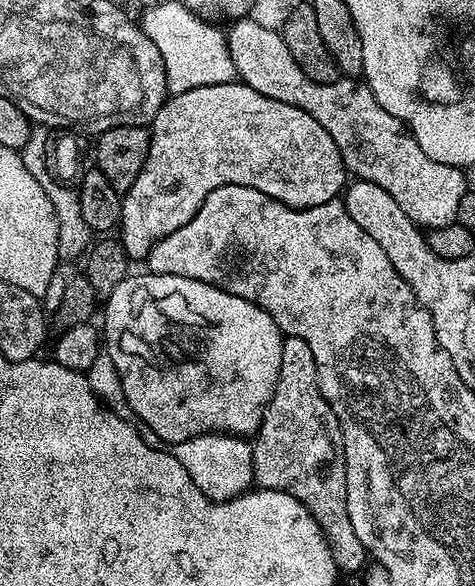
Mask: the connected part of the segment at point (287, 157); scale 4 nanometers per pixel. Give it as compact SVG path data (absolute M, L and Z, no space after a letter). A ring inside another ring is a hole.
M245 82L209 84L173 94L154 116L150 124L150 148L138 180L122 196L122 212L118 237L129 259L147 259L148 253L170 232L178 232L196 215L198 208L219 186L238 184L254 188L274 200L301 210L318 204L337 201L346 186L346 171L342 152L334 144L334 136L302 108L270 100L262 92L254 92Z

